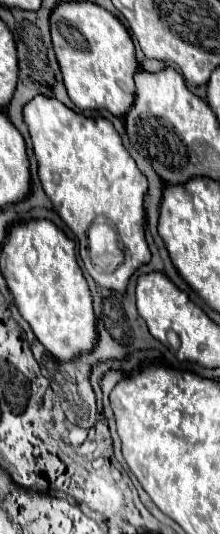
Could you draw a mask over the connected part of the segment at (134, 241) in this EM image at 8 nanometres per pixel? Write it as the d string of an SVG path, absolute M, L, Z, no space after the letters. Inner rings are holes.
M34 96L34 100L30 100L22 110L32 136L42 188L64 224L80 238L86 270L100 286L124 292L132 272L150 260L150 250L144 238L146 178L126 152L120 134L106 118L86 118L50 96ZM96 216L106 216L116 226L122 242L124 262L114 272L100 272L88 258L86 232Z

